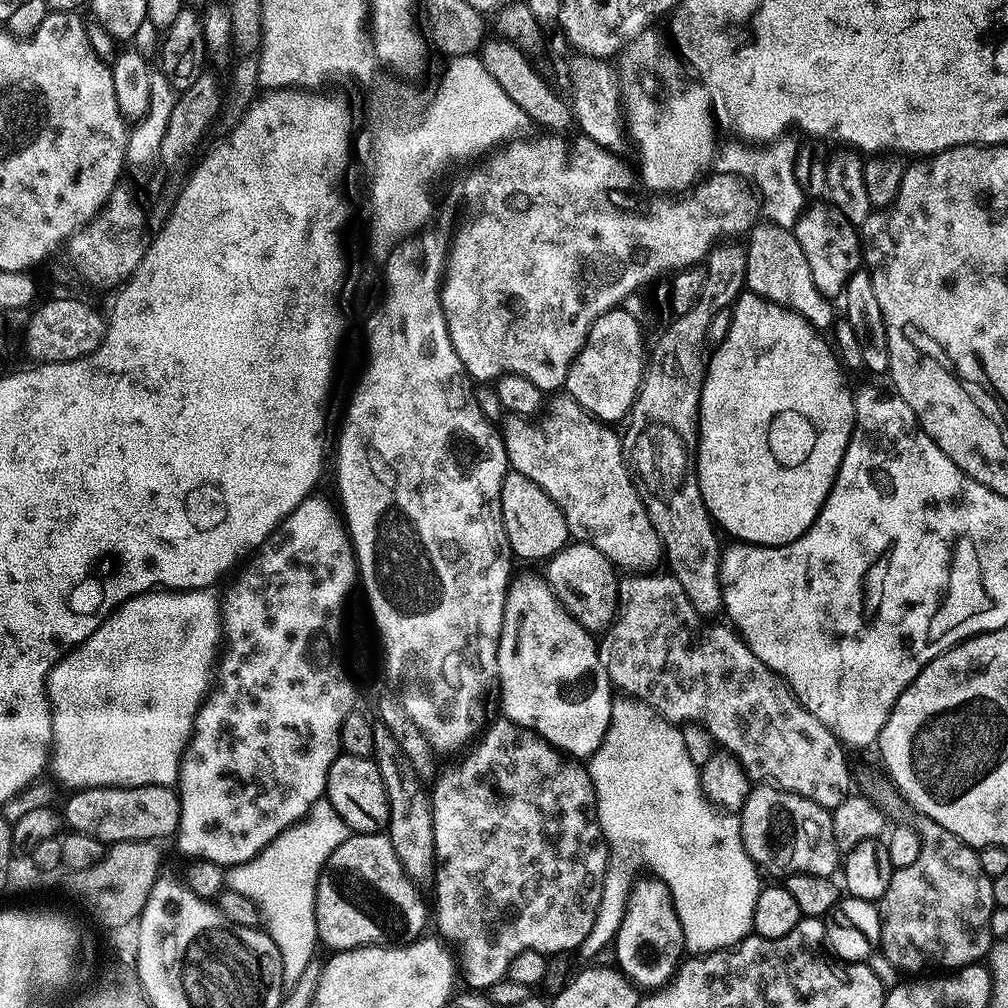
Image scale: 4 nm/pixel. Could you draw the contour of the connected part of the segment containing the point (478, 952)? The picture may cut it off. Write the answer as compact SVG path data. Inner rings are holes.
M497 718L491 724L492 721L487 725L486 731L475 747L463 757L464 762L445 776L443 773L430 788L432 821L434 822L434 854L436 855L434 920L435 923L437 920L440 926L441 934L439 935L451 945L458 957L458 968L462 973L462 980L465 980L472 987L469 989L472 990L487 990L499 980L505 979L510 962L514 962L514 958L522 954L522 950L538 950L545 954L555 954L571 953L579 949L586 934L590 934L590 926L594 926L594 918L598 914L598 902L602 902L604 878L610 871L610 865L608 865L610 845L605 840L604 832L600 829L600 823L596 817L596 795L587 767L579 759L569 758L559 748L548 744L538 733L518 726L512 720Z

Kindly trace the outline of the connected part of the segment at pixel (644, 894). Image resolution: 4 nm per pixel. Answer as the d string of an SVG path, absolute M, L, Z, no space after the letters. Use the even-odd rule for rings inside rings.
M657 878L640 880L631 885L624 903L624 917L616 932L614 949L621 972L644 990L664 987L680 967L686 956L682 922L676 913L672 895L664 882Z

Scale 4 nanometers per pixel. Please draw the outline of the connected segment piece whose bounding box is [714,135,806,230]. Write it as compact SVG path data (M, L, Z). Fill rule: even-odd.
M783 136L773 139L769 143L773 143L769 148L751 148L750 145L739 144L736 140L730 141L729 144L721 143L714 161L714 168L717 172L734 173L751 181L759 193L763 215L771 223L792 230L795 229L796 220L806 207L806 197L798 186L798 178L794 178L797 141L794 142L790 137Z

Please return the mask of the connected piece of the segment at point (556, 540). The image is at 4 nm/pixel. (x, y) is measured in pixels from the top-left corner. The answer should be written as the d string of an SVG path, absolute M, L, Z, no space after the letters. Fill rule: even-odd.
M509 470L502 482L502 494L500 495L502 506L502 518L506 526L508 541L512 547L513 557L524 560L547 561L549 558L561 552L569 543L570 537L564 512L538 486L538 482L530 482L526 474L518 474Z

